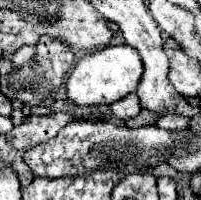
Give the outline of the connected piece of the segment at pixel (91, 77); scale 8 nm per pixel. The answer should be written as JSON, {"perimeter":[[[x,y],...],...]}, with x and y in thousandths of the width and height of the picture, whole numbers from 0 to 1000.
{"perimeter":[[[627,220],[537,230],[517,250],[438,260],[428,280],[398,280],[378,300],[378,330],[328,420],[338,450],[328,470],[388,530],[507,530],[507,520],[547,530],[557,510],[667,460],[687,440],[697,390],[706,390],[697,270],[667,240],[637,240]]]}

